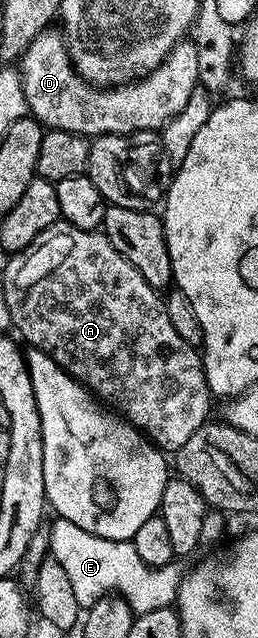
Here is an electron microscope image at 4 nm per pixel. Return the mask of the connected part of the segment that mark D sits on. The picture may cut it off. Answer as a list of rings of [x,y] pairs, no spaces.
[[[58,29],[41,31],[20,60],[22,88],[29,114],[43,128],[87,137],[158,131],[165,123],[175,122],[199,84],[198,68],[197,45],[193,41],[183,41],[175,45],[168,58],[149,75],[117,86],[95,87],[74,70],[63,32]]]

